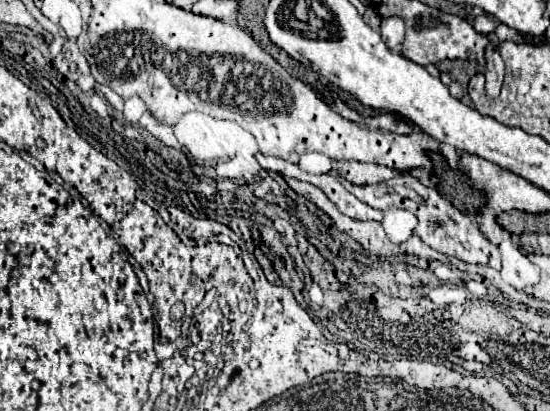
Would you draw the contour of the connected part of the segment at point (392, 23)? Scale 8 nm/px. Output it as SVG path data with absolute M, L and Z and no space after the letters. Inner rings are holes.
M383 17L381 19L381 37L389 49L395 49L403 43L405 23L401 17Z

